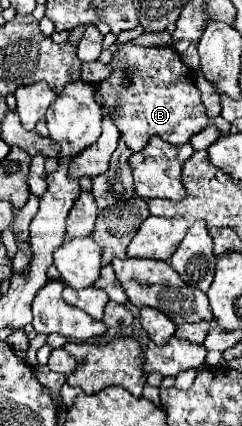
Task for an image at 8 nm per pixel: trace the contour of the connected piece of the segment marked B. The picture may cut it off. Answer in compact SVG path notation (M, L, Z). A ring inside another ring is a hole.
M124 44L124 46L120 46L120 50L116 52L116 56L110 64L114 68L114 74L110 80L104 80L102 84L98 84L96 98L104 106L104 110L102 110L104 116L112 116L116 112L116 116L112 116L112 120L118 126L118 130L122 132L122 140L126 142L126 146L132 152L140 152L152 136L160 136L162 140L166 140L174 146L186 144L190 140L190 136L194 136L196 132L200 132L202 128L208 126L206 108L202 104L200 90L194 84L192 70L182 62L180 54L172 46L146 48L146 46L138 46L138 44ZM124 66L130 66L130 70L134 74L130 84L124 84Z

